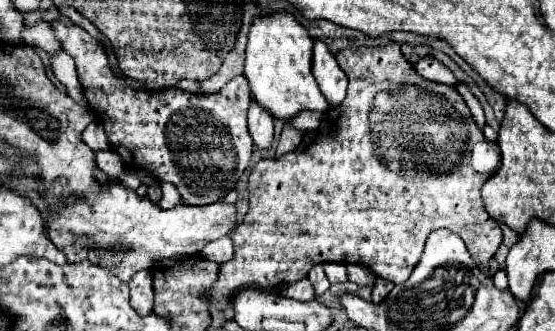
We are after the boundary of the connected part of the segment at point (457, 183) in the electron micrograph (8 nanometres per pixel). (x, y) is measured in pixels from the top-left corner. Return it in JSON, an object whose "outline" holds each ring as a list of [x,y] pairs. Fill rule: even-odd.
{"outline":[[[389,43],[385,47],[359,47],[359,49],[345,49],[339,51],[335,55],[337,63],[343,67],[347,79],[349,79],[349,89],[347,89],[347,97],[339,107],[327,109],[325,117],[323,117],[323,125],[317,131],[315,141],[309,147],[301,147],[295,149],[293,153],[285,153],[279,159],[263,159],[255,165],[251,177],[249,177],[249,213],[245,215],[243,223],[237,225],[231,231],[231,239],[235,245],[235,255],[231,261],[223,263],[219,267],[219,279],[209,287],[201,291],[201,297],[207,299],[207,303],[215,303],[219,311],[225,311],[225,301],[233,299],[237,295],[237,291],[247,289],[251,285],[255,285],[257,289],[275,289],[279,285],[287,285],[287,283],[295,283],[303,277],[307,277],[309,269],[317,263],[355,263],[355,265],[363,265],[363,267],[373,267],[373,271],[377,271],[379,277],[391,281],[391,283],[405,283],[405,279],[409,279],[413,267],[417,265],[417,259],[421,257],[423,245],[425,245],[425,237],[433,231],[433,229],[449,229],[453,233],[457,233],[475,263],[489,263],[491,257],[495,255],[495,251],[499,249],[501,241],[503,241],[503,233],[501,227],[497,225],[495,219],[489,217],[489,213],[485,211],[483,199],[481,199],[481,191],[479,187],[485,183],[485,179],[489,175],[485,173],[477,173],[471,167],[471,155],[473,155],[473,147],[477,143],[483,143],[485,137],[483,133],[477,129],[469,107],[465,105],[463,97],[455,91],[455,87],[449,85],[441,85],[441,83],[431,83],[425,81],[423,77],[419,77],[413,67],[407,63],[407,59],[403,57],[399,45]]]}

